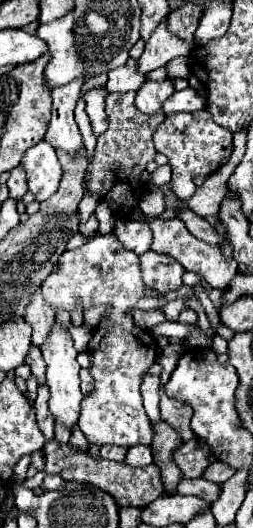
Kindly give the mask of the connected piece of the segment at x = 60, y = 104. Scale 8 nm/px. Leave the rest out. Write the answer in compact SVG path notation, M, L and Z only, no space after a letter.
M83 75L83 79L73 79L71 83L53 89L53 109L45 141L51 143L55 149L63 149L71 157L77 157L79 149L83 147L83 139L73 119L73 111L79 101L81 87L89 77L91 75Z

